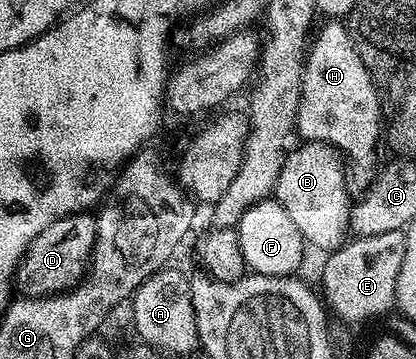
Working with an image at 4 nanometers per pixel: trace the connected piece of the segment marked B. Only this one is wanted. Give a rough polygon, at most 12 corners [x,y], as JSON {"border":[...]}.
{"border":[[331,143],[284,158],[274,198],[309,248],[344,246],[354,203]]}

